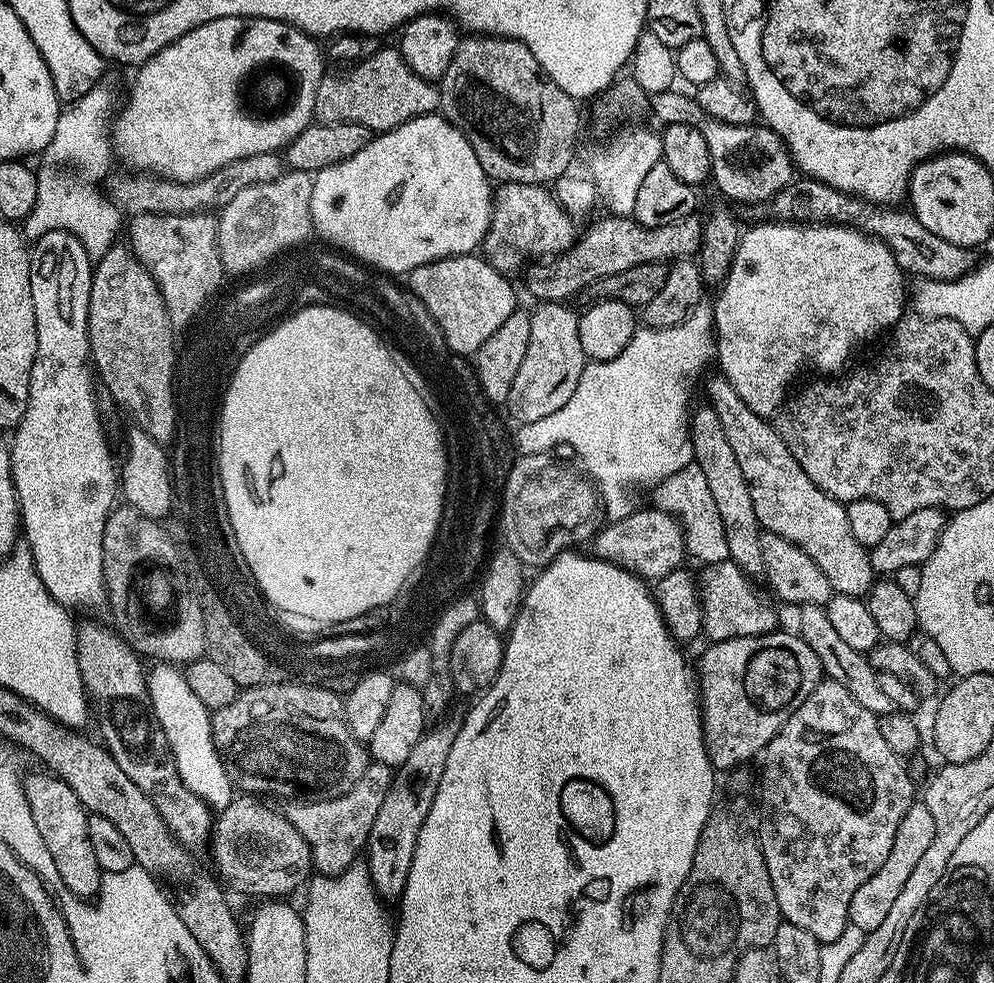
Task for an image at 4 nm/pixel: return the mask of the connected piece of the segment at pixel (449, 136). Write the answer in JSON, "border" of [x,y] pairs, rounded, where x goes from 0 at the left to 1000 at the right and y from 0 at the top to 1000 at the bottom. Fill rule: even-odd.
{"border":[[[436,116],[433,118],[422,118],[404,128],[400,128],[391,134],[383,134],[375,137],[371,144],[356,161],[348,161],[348,165],[340,165],[340,169],[332,169],[328,173],[317,176],[314,185],[314,196],[312,197],[312,218],[314,219],[314,230],[317,239],[339,248],[351,261],[359,266],[367,264],[386,277],[403,277],[409,279],[416,276],[421,271],[429,271],[438,264],[448,264],[454,260],[469,260],[478,257],[486,249],[487,239],[495,225],[495,209],[497,207],[497,187],[490,177],[485,173],[485,165],[481,165],[481,157],[477,157],[477,149],[457,127],[448,122],[446,117]]]}

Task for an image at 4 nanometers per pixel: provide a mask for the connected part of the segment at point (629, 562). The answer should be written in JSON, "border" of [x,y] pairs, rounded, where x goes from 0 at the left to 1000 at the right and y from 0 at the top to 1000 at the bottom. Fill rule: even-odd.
{"border":[[[659,515],[641,516],[630,527],[609,532],[595,550],[595,565],[602,570],[621,574],[649,592],[670,588],[674,580],[685,577],[690,570],[688,540],[673,521]]]}

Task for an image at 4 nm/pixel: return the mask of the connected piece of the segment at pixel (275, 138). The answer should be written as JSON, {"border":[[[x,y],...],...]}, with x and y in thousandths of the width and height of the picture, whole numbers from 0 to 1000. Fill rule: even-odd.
{"border":[[[255,16],[215,18],[183,35],[183,39],[171,43],[136,70],[137,82],[133,85],[133,95],[128,95],[112,127],[116,162],[126,163],[130,167],[126,168],[138,176],[166,179],[169,183],[186,187],[205,181],[231,165],[239,165],[239,161],[282,155],[289,151],[296,140],[300,140],[300,136],[304,136],[304,132],[316,125],[316,96],[320,96],[320,83],[324,83],[328,72],[327,54],[323,46],[321,49],[318,45],[321,44],[315,38],[288,22]],[[267,67],[281,67],[293,74],[296,97],[289,109],[277,116],[253,118],[241,103],[241,89],[248,73],[257,74]]]}

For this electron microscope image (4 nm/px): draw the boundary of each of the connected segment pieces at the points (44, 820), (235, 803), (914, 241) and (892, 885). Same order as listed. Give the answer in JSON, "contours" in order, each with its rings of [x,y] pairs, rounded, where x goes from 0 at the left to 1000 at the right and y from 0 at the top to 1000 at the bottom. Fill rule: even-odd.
{"contours":[[[[47,784],[36,785],[23,795],[26,816],[30,820],[30,828],[34,832],[34,840],[38,840],[38,848],[42,848],[42,857],[46,865],[50,865],[50,873],[54,873],[54,881],[58,881],[58,893],[76,911],[93,914],[101,906],[99,873],[95,873],[95,861],[91,861],[91,844],[89,843],[89,827],[82,820],[78,808],[66,800],[66,796]]],[[[254,808],[238,809],[231,816],[231,820],[220,823],[216,831],[213,848],[211,851],[211,864],[213,863],[213,875],[221,886],[220,894],[230,904],[242,907],[245,911],[266,911],[262,914],[290,914],[293,907],[298,907],[302,902],[307,902],[308,896],[315,890],[314,870],[312,861],[300,844],[290,835],[285,825],[273,822],[265,818],[265,813]]],[[[801,181],[790,189],[782,199],[772,204],[771,212],[777,215],[776,223],[781,226],[816,226],[818,229],[844,228],[850,232],[858,232],[867,238],[885,244],[899,258],[899,267],[903,267],[905,276],[918,283],[931,285],[962,285],[977,277],[984,268],[984,260],[977,252],[960,250],[960,246],[952,246],[952,242],[944,242],[944,238],[936,238],[928,226],[918,219],[916,215],[905,213],[905,210],[878,208],[876,203],[868,203],[865,199],[856,199],[854,195],[843,193],[839,189],[831,189],[831,185],[823,185],[816,181]]],[[[919,816],[911,832],[903,840],[903,848],[899,848],[899,861],[895,861],[895,869],[891,877],[863,905],[859,905],[859,914],[855,914],[855,926],[853,927],[854,941],[865,943],[869,949],[882,944],[895,927],[897,920],[907,906],[907,901],[914,895],[920,886],[920,880],[928,873],[930,866],[940,854],[940,832],[936,824],[928,816]]]]}

